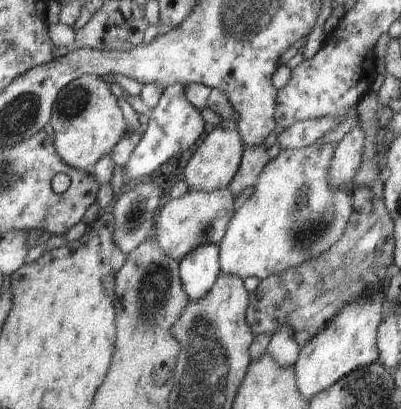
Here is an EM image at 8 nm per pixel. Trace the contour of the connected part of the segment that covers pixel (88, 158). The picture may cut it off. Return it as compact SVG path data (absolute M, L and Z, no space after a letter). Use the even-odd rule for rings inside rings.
M85 75L70 82L57 96L50 120L57 156L75 170L90 173L97 160L110 154L128 130L117 98L101 77Z

